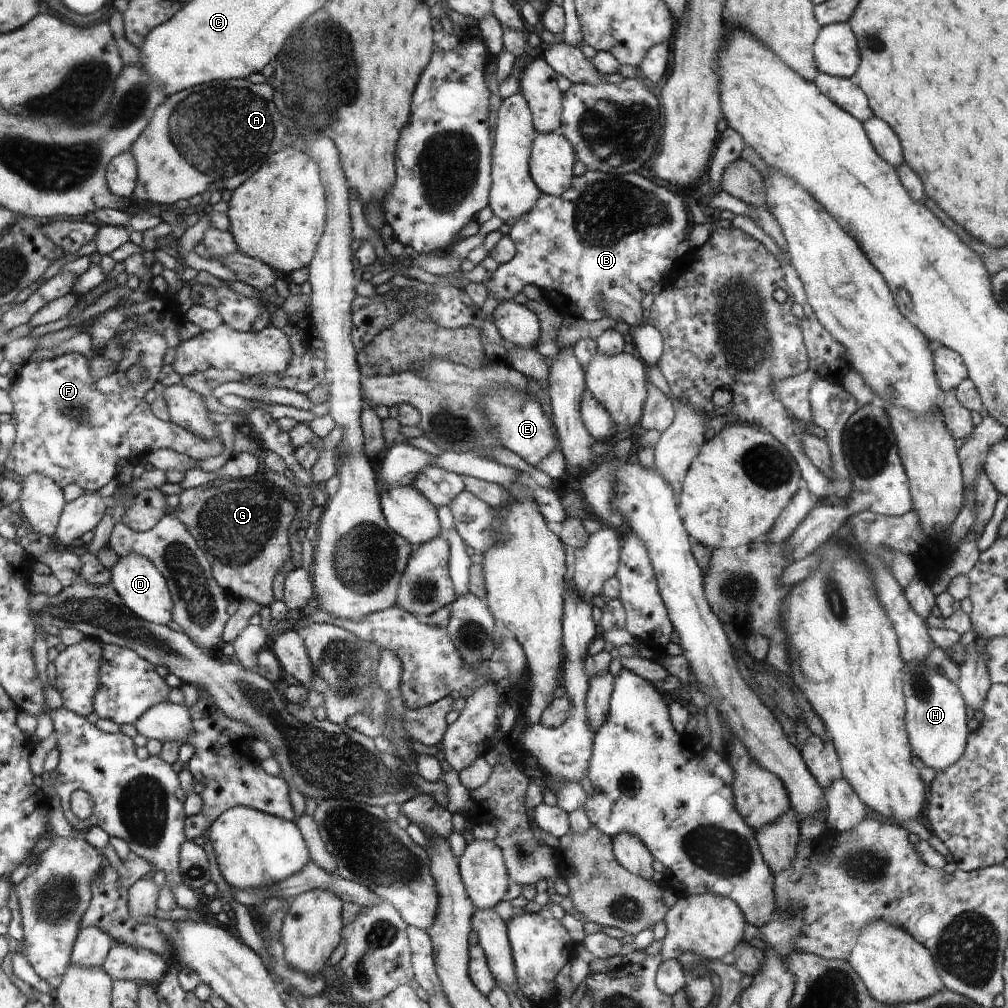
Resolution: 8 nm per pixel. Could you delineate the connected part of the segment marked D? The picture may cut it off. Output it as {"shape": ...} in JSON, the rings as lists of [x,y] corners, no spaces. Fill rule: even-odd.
{"shape":[[[138,552],[124,556],[113,570],[113,582],[124,603],[140,618],[160,625],[167,625],[174,621],[173,592],[166,576],[150,558]]]}

